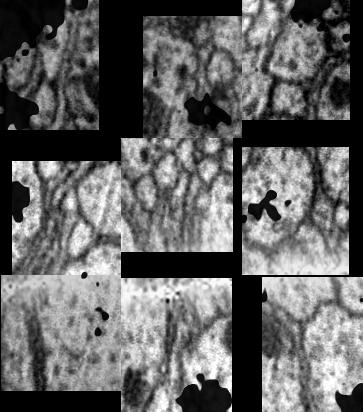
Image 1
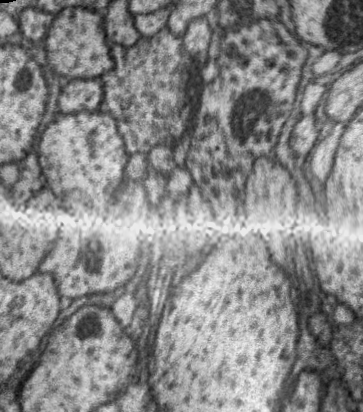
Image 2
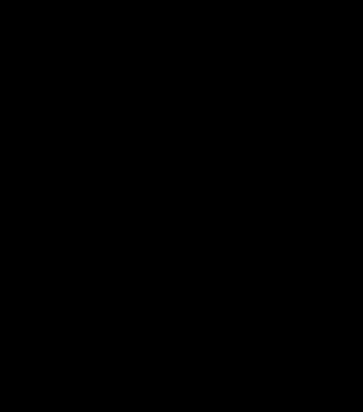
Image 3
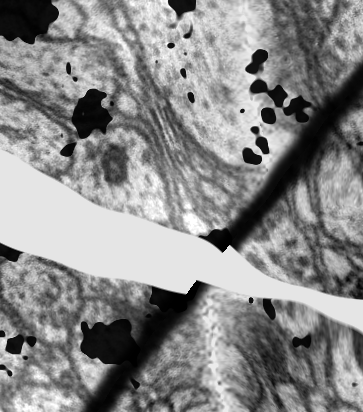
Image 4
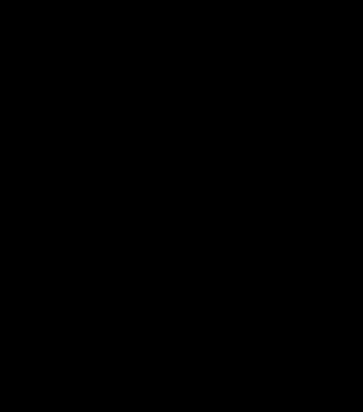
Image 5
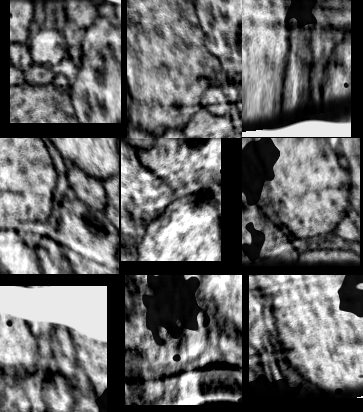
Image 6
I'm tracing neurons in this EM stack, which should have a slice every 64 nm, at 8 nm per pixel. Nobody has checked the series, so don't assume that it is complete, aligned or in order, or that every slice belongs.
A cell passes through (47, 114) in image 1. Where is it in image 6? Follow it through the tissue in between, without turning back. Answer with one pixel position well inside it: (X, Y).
(57, 396)

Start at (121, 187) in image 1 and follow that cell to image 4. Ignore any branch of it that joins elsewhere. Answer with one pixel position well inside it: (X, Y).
(231, 185)

